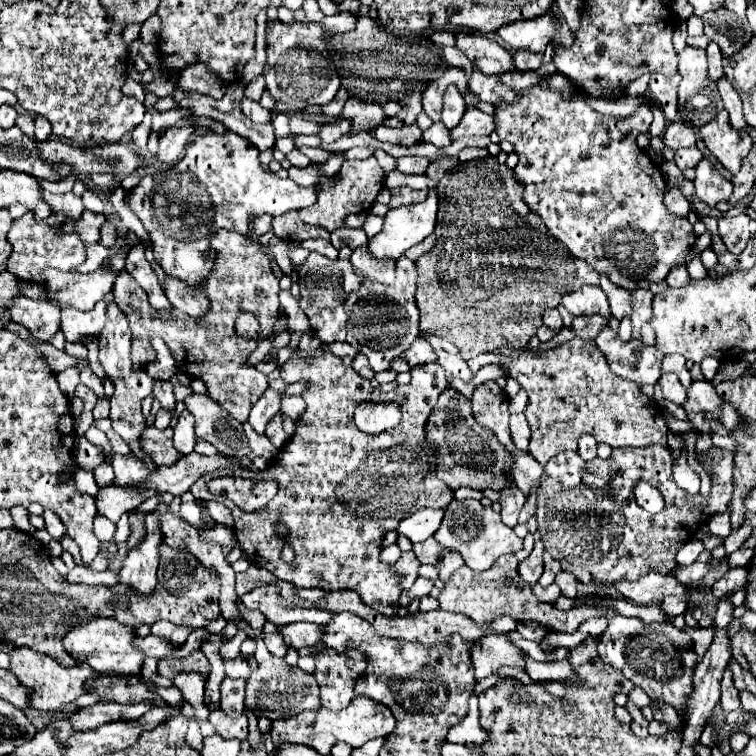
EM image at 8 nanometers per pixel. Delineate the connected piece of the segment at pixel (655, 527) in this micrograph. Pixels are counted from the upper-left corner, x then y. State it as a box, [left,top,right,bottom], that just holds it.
[537,446,733,584]

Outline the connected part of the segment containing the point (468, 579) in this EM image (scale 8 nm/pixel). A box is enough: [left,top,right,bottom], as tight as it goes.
[437,556,611,632]

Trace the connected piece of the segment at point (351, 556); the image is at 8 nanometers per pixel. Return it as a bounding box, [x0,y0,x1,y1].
[233,350,453,616]

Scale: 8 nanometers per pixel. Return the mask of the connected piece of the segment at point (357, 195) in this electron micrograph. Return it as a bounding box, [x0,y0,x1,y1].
[299,156,385,232]

